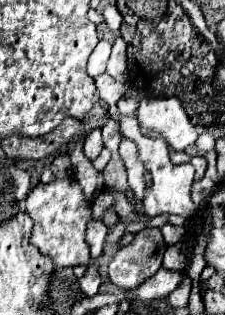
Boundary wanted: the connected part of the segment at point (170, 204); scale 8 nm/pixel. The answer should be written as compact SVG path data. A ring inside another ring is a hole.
M121 117L121 121L127 121L127 129L123 131L123 135L127 135L127 139L137 143L137 157L141 159L145 171L151 175L151 183L145 187L145 197L143 197L143 207L145 207L145 215L155 217L161 213L173 213L173 215L183 215L183 217L191 217L197 207L191 201L191 185L193 185L193 165L191 163L179 163L175 165L169 159L169 147L161 137L147 137L141 133L141 127L137 123L135 117Z

